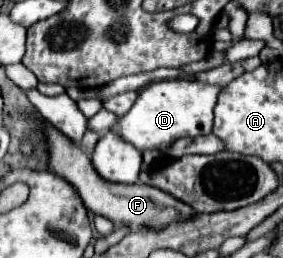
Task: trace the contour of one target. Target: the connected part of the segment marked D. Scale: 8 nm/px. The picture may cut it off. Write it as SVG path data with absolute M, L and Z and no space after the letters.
M197 79L153 81L141 91L131 111L119 119L115 131L137 149L157 151L167 149L181 137L209 135L213 127L213 107L217 105L221 91L223 87L211 87L209 83L199 83Z

